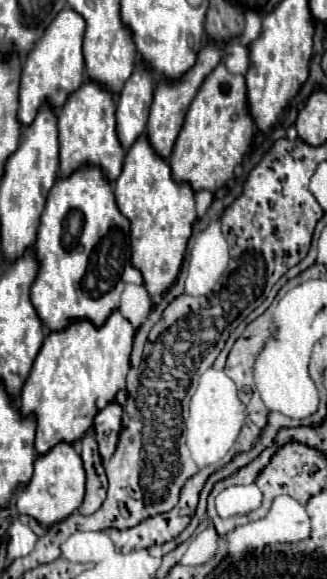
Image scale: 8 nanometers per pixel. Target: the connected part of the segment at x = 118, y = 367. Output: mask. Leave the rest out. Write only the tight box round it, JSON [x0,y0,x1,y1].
[20,311,134,455]

